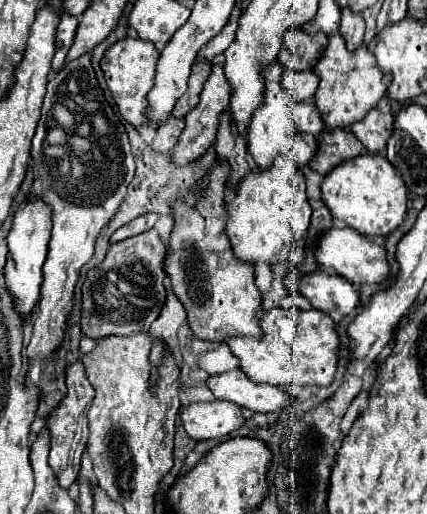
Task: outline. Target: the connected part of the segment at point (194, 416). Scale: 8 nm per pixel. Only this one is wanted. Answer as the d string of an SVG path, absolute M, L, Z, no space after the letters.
M229 401L211 403L191 403L181 411L181 421L189 437L201 439L221 439L237 431L245 421L243 407Z

